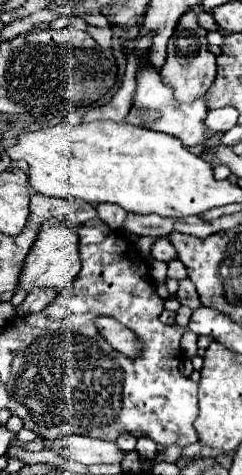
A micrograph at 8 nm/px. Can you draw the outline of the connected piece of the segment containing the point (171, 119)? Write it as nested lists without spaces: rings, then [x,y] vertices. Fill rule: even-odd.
[[[146,34],[146,36],[138,36],[138,38],[132,38],[132,40],[124,42],[124,54],[138,58],[136,90],[134,90],[132,108],[130,108],[128,116],[126,116],[126,122],[134,124],[134,126],[148,128],[148,130],[156,130],[156,132],[164,132],[164,134],[176,136],[186,148],[204,146],[206,140],[210,138],[210,132],[208,132],[208,128],[204,124],[204,118],[208,114],[208,102],[206,102],[206,98],[198,98],[198,102],[182,104],[182,102],[178,102],[174,98],[174,92],[170,90],[170,86],[166,86],[162,82],[160,72],[146,62],[146,54],[150,52],[152,38],[154,38],[154,34]]]

